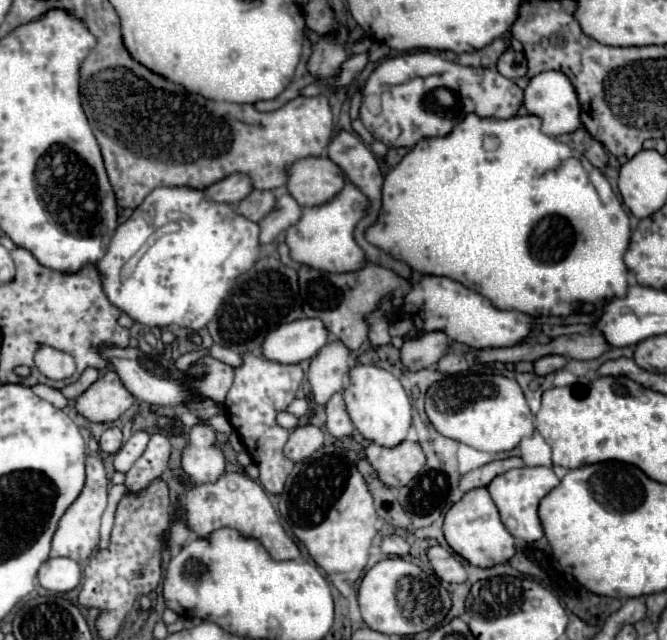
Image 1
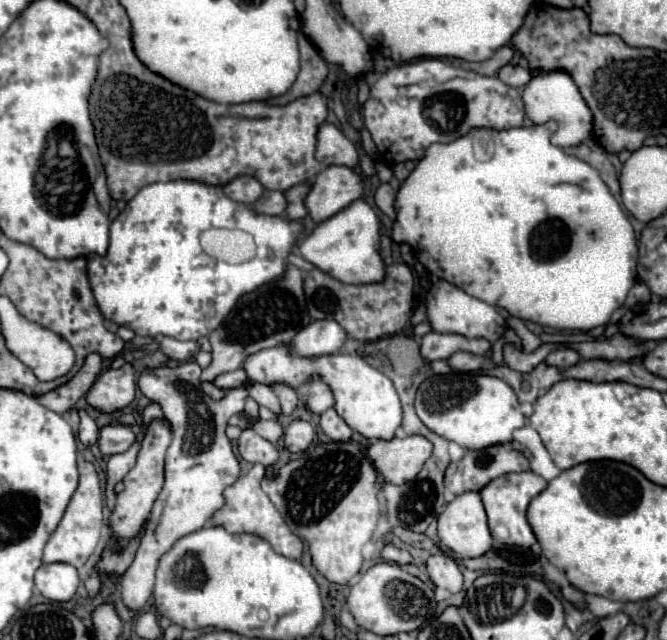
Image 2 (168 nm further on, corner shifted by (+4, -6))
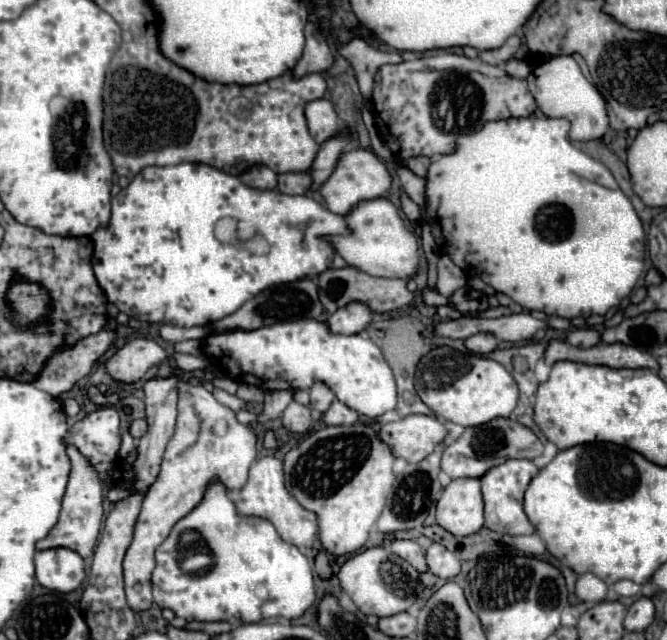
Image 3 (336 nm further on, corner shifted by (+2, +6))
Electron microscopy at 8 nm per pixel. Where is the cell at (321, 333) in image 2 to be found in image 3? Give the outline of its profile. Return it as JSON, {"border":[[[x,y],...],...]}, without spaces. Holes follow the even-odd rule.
{"border":[[[352,302],[352,304],[336,310],[326,322],[330,324],[330,328],[334,328],[334,332],[358,334],[368,328],[368,324],[372,322],[372,316],[374,316],[374,312],[366,304]]]}

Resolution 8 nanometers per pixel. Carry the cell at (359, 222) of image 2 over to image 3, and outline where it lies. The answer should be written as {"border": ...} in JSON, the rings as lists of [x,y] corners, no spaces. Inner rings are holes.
{"border":[[[370,200],[370,204],[358,204],[350,216],[346,216],[352,234],[350,236],[332,236],[326,238],[334,244],[336,252],[354,268],[384,278],[404,278],[418,274],[420,252],[418,252],[418,236],[406,228],[400,218],[398,208],[386,200]]]}

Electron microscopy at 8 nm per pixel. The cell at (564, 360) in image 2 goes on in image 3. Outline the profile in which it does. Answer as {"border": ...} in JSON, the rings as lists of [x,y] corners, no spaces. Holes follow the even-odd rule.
{"border":[[[576,328],[568,334],[568,342],[574,346],[590,348],[590,346],[596,346],[600,342],[600,332],[590,330],[590,328]]]}

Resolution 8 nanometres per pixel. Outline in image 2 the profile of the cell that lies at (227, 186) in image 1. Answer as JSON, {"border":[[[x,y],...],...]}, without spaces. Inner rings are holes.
{"border":[[[238,176],[234,178],[232,182],[228,182],[224,188],[224,194],[234,200],[234,202],[240,202],[240,204],[252,204],[258,200],[258,196],[262,194],[262,186],[256,178],[252,176]]]}

